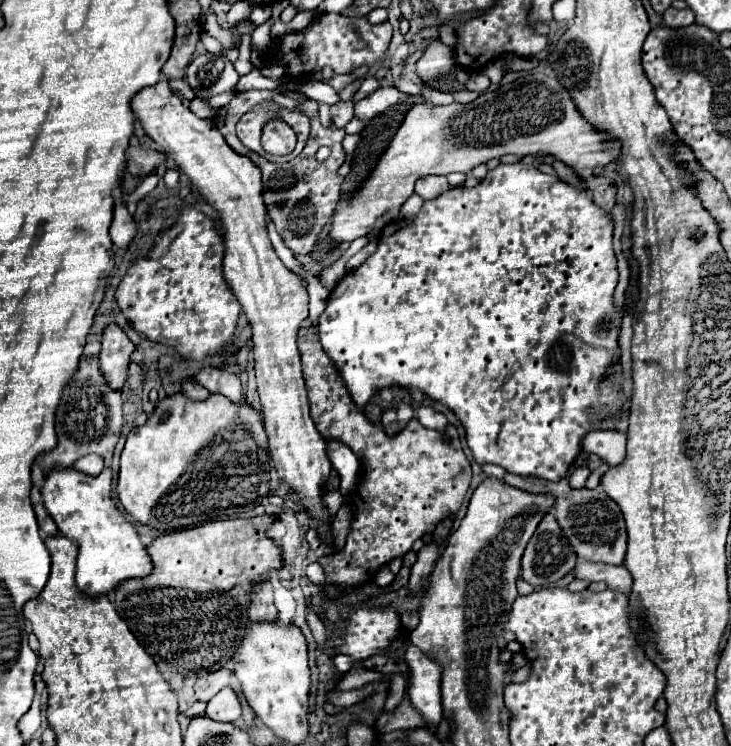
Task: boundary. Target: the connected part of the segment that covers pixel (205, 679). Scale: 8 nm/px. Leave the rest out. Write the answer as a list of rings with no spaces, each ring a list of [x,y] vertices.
[[[216,670],[216,672],[208,672],[204,676],[198,678],[194,690],[196,690],[196,698],[198,700],[204,700],[208,702],[214,694],[218,694],[222,688],[226,688],[228,684],[234,684],[236,682],[236,676],[232,670]]]

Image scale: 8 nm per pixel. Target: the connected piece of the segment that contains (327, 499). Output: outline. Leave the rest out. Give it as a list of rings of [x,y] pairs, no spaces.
[[[338,490],[328,492],[328,494],[324,496],[324,504],[328,506],[328,510],[330,510],[330,514],[332,514],[332,516],[338,512],[338,508],[342,506],[342,502],[344,502],[344,496],[342,496]]]

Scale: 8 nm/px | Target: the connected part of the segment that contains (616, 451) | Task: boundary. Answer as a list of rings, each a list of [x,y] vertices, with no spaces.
[[[590,430],[584,438],[584,448],[614,466],[624,460],[626,434],[620,430]]]

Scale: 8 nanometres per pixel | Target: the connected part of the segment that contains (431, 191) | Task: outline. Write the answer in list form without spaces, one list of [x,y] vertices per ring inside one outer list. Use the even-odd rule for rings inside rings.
[[[426,176],[426,178],[420,178],[416,182],[414,192],[420,194],[424,200],[430,200],[430,198],[440,196],[446,190],[450,190],[450,184],[446,182],[446,176]]]

